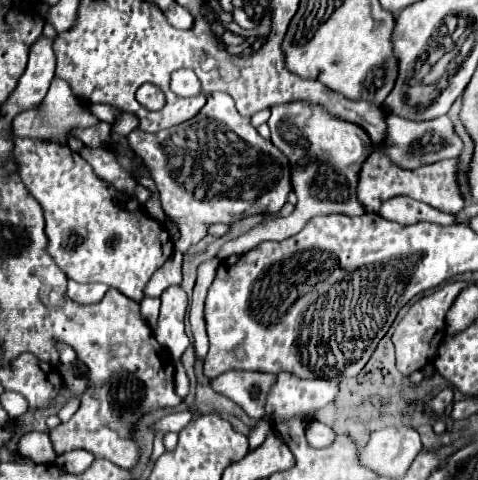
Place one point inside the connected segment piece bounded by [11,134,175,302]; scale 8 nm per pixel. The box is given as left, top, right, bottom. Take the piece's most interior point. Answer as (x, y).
(96, 234)

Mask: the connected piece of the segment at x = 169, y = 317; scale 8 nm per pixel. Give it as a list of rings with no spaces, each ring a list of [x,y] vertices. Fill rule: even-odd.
[[[171,286],[160,297],[161,306],[155,338],[159,344],[167,349],[175,362],[179,362],[185,346],[189,346],[189,336],[185,334],[185,292],[181,286]]]

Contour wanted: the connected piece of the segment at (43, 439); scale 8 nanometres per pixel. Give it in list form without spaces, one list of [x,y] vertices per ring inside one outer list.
[[[29,432],[19,438],[19,454],[31,458],[35,464],[51,464],[55,462],[57,454],[51,446],[49,434],[43,432]]]

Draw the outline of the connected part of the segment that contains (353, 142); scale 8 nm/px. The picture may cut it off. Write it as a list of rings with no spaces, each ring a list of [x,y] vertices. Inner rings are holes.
[[[291,102],[283,104],[281,108],[271,108],[269,128],[271,142],[277,144],[279,150],[283,150],[283,154],[287,154],[291,162],[293,188],[299,196],[299,204],[291,216],[271,218],[243,234],[243,252],[265,240],[279,242],[283,238],[291,238],[299,234],[305,228],[305,224],[315,216],[363,214],[363,206],[355,198],[355,186],[359,178],[359,168],[369,158],[373,142],[361,126],[347,120],[339,120],[331,116],[327,110],[321,110],[321,106],[311,106],[307,102]]]

